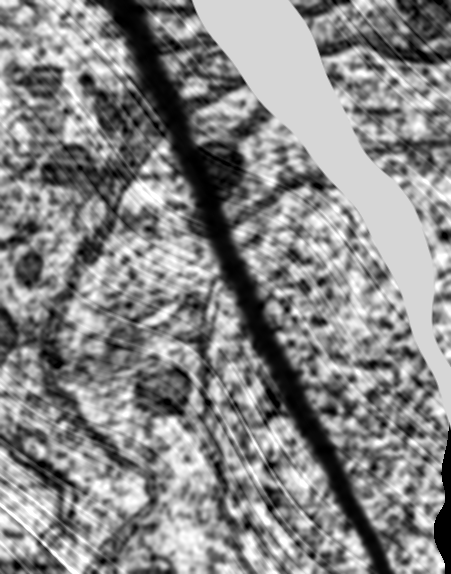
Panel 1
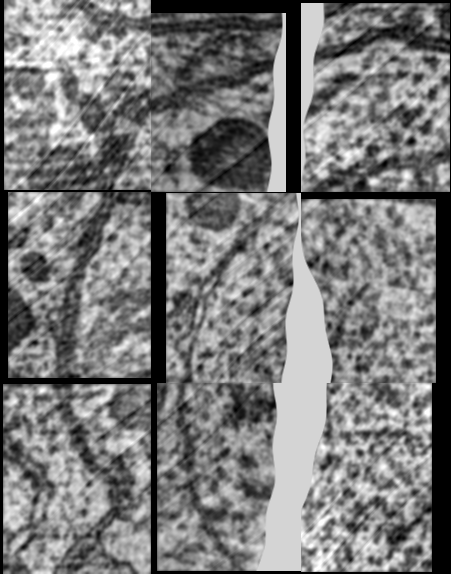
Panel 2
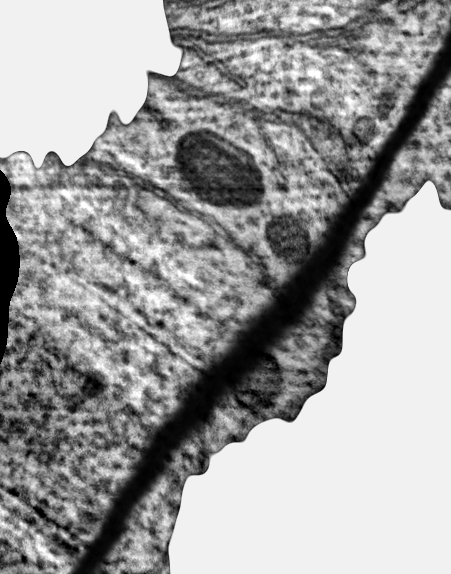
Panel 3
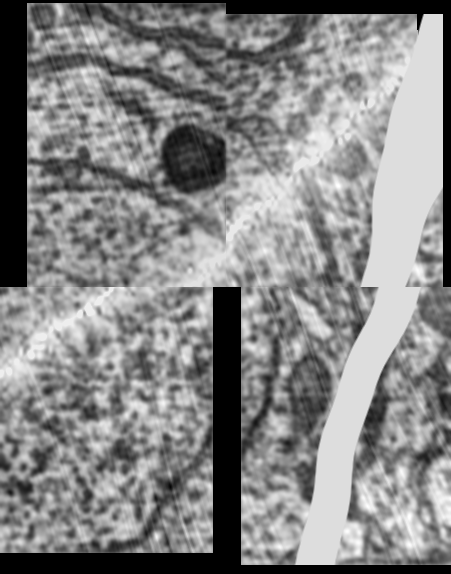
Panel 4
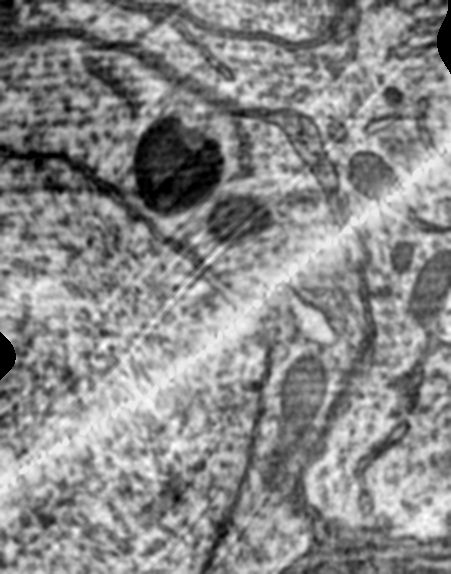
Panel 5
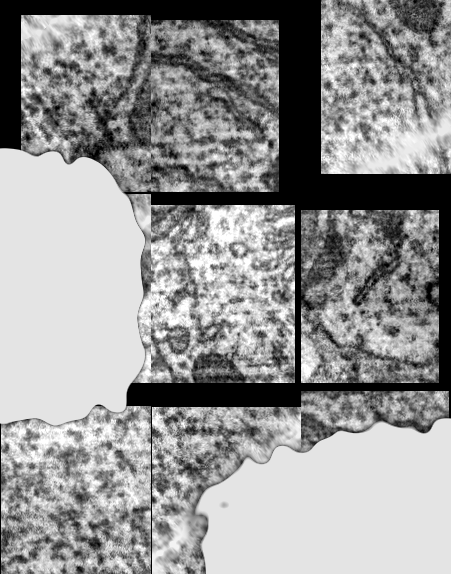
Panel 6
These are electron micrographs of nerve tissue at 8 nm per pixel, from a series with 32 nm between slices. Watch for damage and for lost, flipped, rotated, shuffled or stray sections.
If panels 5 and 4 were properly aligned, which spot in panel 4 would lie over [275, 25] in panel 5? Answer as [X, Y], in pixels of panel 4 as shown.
[240, 41]

